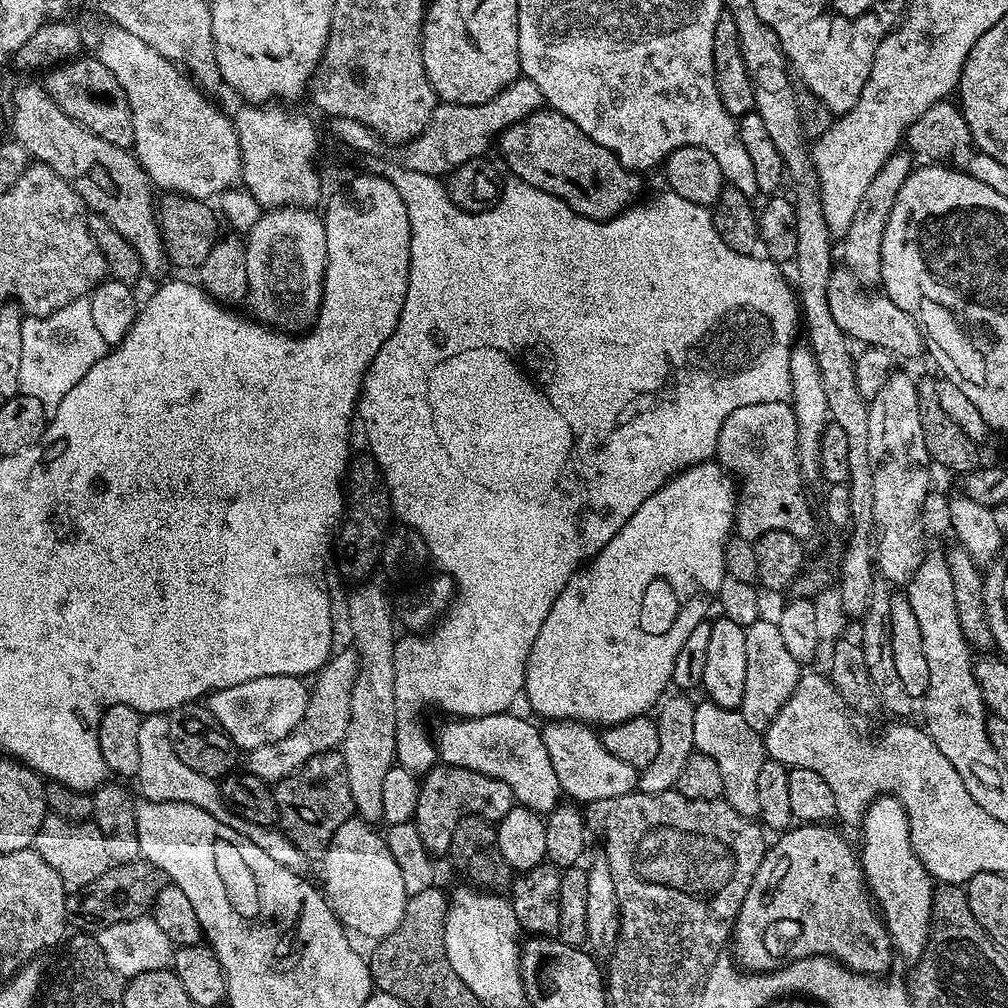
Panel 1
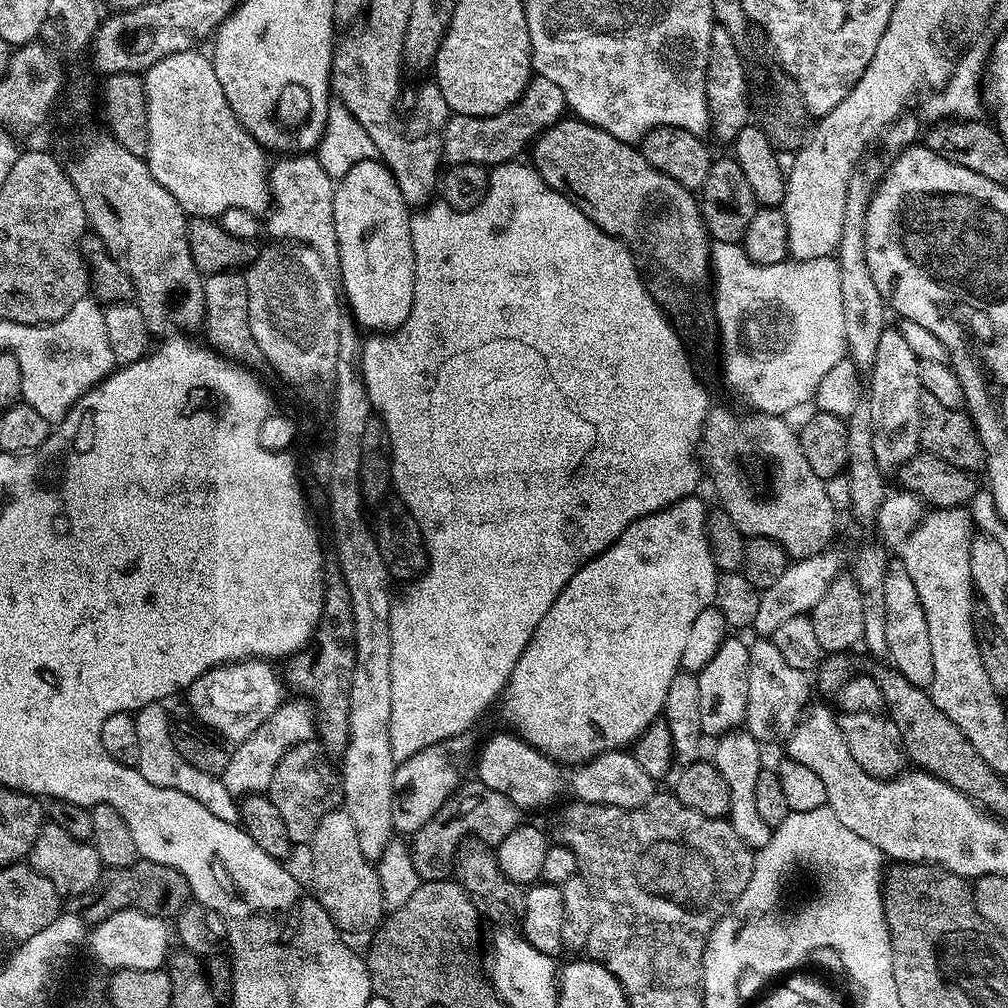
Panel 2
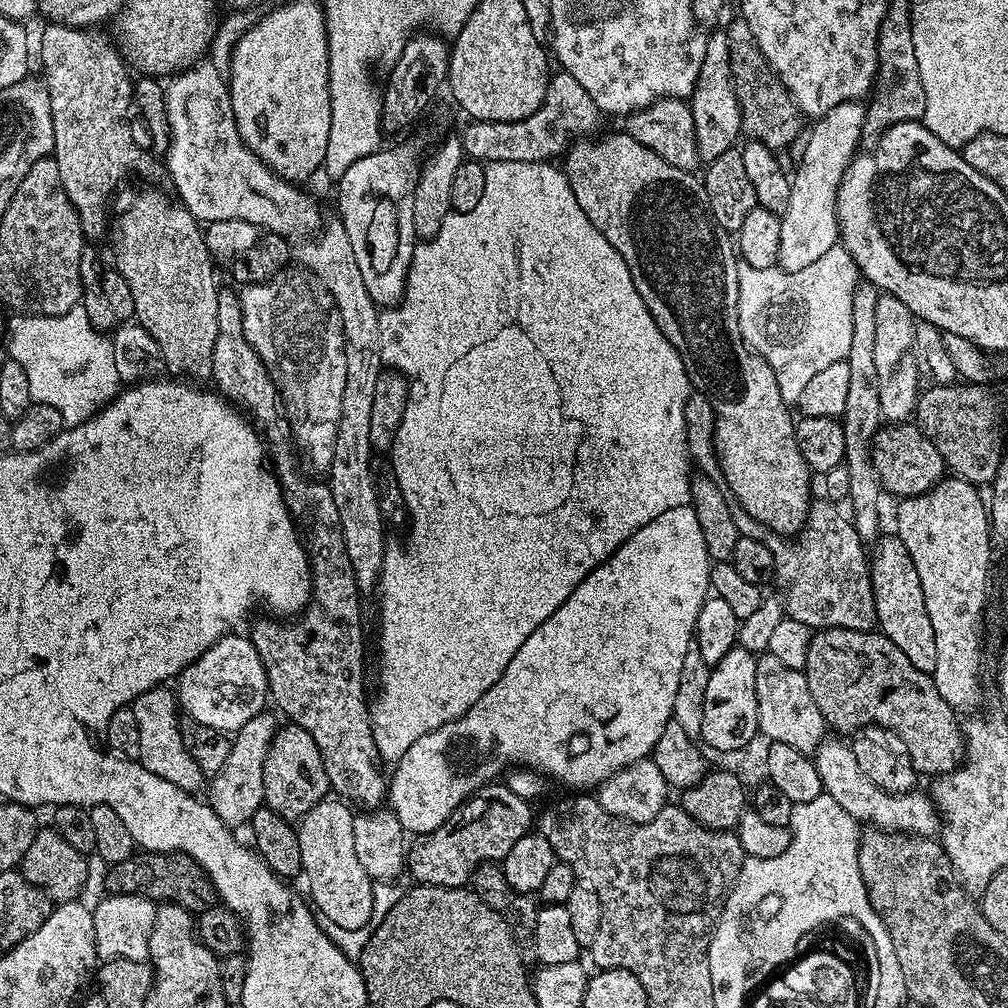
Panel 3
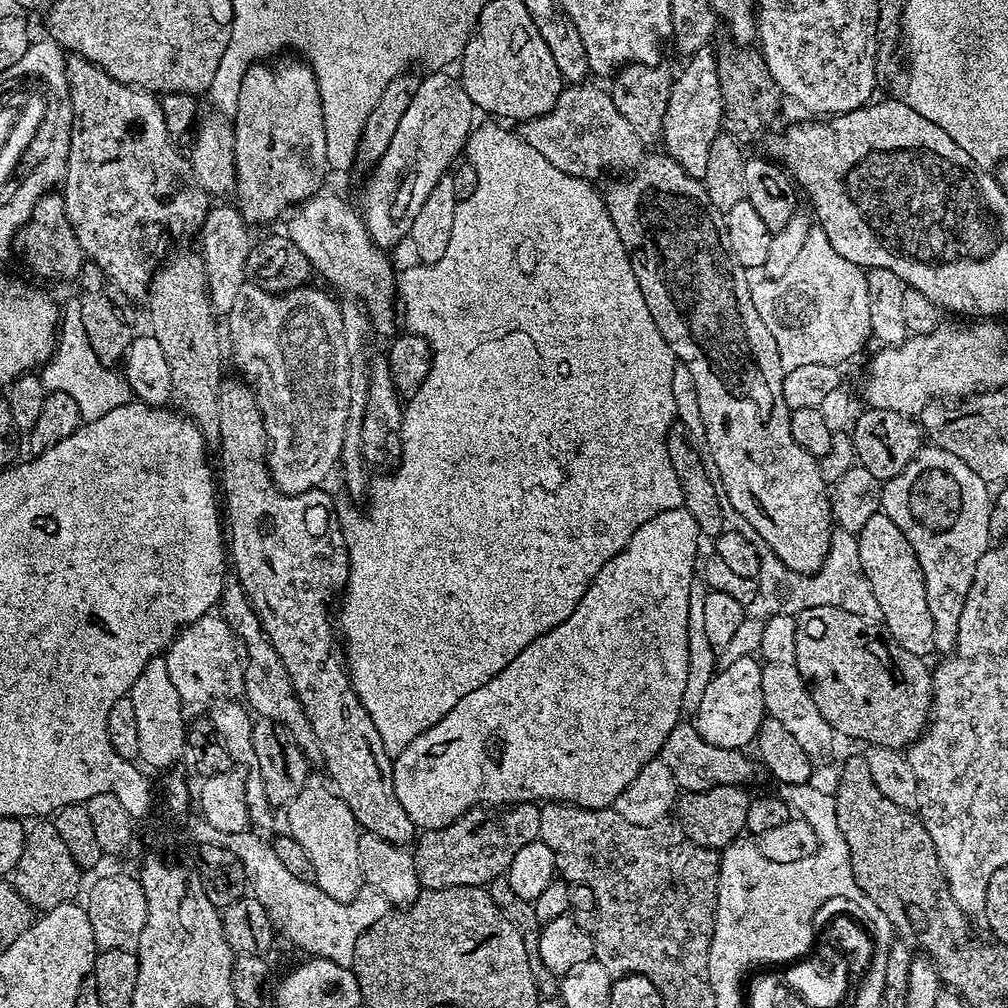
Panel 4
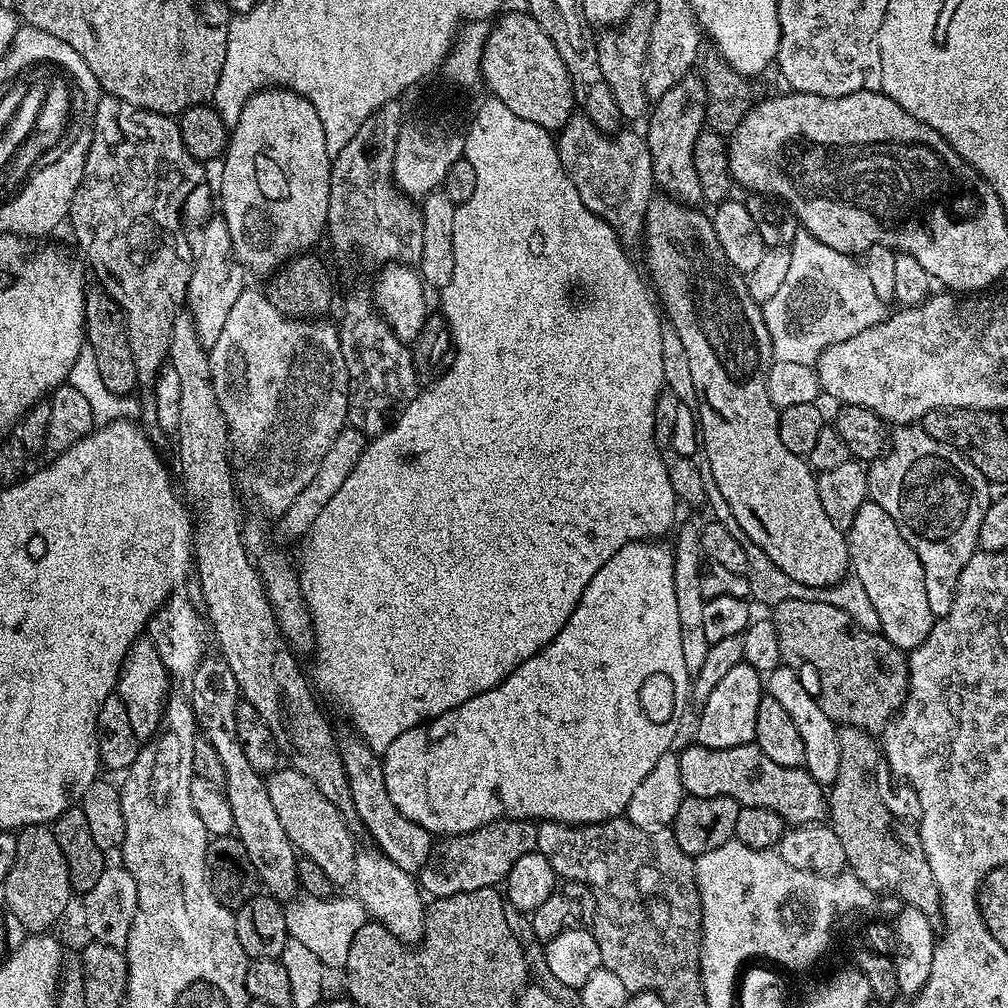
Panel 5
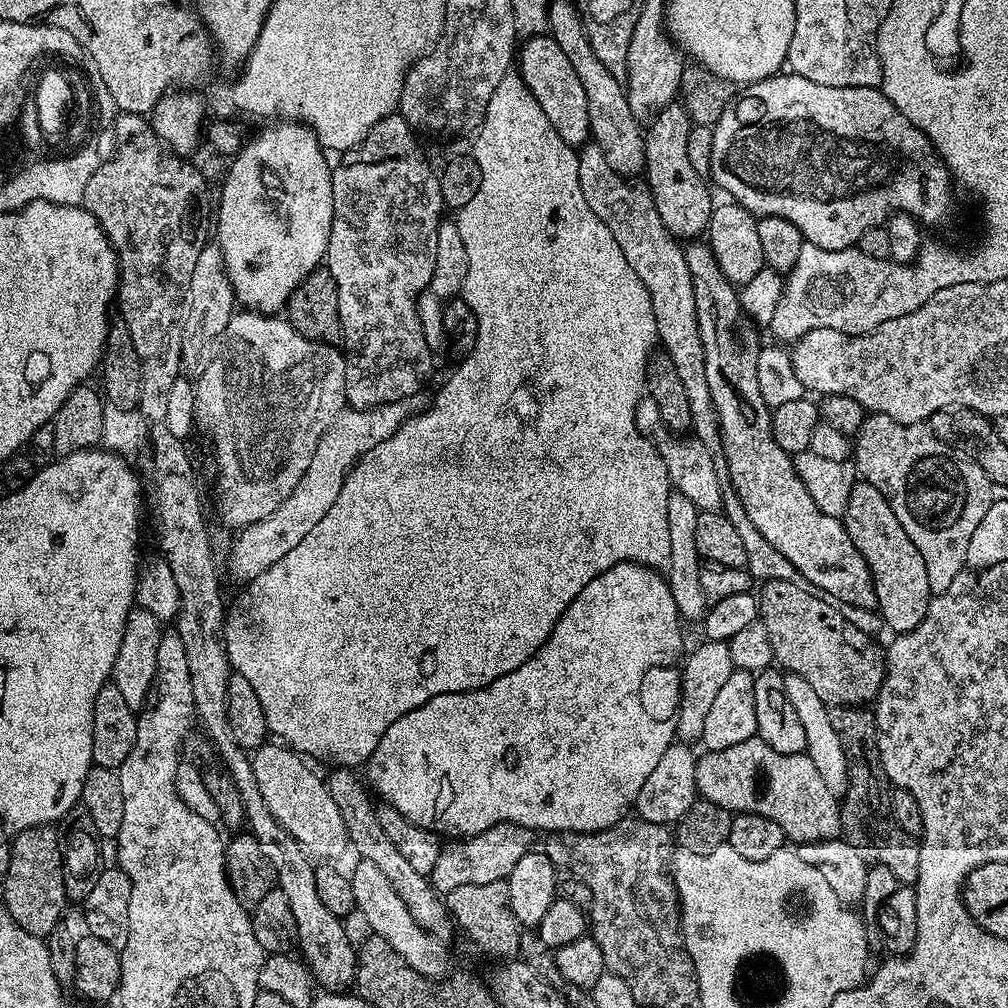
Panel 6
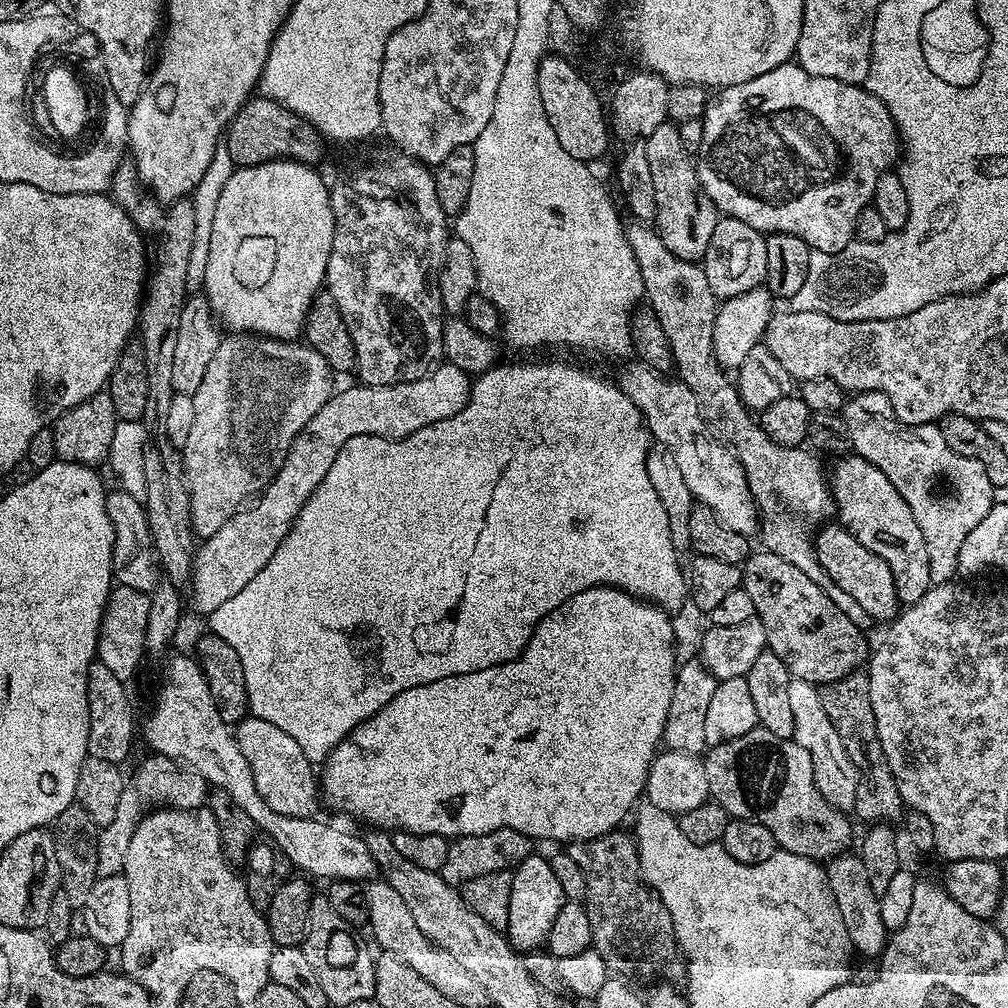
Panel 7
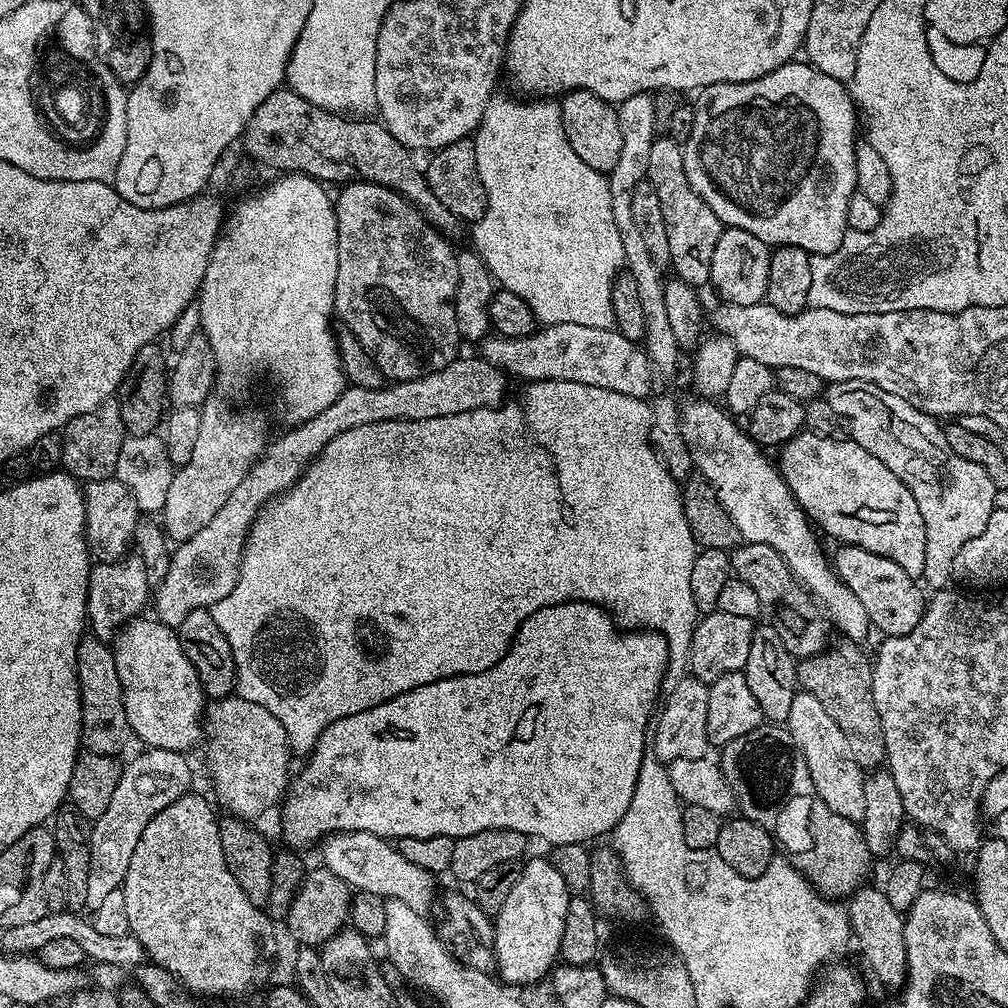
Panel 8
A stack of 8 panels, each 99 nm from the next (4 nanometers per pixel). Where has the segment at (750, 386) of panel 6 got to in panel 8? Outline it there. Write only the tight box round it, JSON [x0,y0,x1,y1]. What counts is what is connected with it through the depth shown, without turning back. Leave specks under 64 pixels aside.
[834,544,925,636]

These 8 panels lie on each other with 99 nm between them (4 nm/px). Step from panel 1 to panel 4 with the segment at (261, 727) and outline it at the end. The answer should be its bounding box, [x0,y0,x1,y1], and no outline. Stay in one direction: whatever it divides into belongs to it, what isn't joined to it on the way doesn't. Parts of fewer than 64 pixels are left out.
[163,614,244,705]

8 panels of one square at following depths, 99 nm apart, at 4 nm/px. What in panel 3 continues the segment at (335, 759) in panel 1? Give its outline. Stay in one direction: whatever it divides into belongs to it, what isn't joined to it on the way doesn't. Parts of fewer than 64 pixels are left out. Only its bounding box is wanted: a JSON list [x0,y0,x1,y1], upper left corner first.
[262,722,329,822]

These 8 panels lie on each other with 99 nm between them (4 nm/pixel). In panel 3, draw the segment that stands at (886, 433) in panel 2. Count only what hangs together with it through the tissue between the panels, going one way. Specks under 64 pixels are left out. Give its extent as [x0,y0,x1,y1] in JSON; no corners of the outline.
[874,294,922,422]

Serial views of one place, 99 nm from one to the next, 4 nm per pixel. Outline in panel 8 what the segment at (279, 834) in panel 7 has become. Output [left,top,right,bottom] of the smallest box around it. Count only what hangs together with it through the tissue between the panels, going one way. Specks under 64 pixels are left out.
[114,618,436,914]

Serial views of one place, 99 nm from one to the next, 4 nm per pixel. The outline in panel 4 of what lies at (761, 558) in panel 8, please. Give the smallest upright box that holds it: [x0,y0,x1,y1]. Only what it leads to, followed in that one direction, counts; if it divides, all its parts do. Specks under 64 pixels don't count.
[794,606,932,750]

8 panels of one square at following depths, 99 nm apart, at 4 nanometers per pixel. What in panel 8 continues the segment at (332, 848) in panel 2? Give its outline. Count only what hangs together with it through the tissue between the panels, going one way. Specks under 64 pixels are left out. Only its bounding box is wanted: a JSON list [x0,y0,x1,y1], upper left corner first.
[202,694,294,822]

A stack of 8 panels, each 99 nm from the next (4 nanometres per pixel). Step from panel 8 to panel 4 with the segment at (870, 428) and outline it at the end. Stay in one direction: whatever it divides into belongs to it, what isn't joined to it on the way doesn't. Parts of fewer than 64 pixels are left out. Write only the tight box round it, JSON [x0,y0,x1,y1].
[880,446,993,654]

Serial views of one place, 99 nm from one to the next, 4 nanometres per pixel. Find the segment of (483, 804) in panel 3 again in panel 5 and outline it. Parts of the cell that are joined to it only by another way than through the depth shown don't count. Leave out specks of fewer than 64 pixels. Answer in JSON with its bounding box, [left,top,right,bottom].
[418,820,538,897]

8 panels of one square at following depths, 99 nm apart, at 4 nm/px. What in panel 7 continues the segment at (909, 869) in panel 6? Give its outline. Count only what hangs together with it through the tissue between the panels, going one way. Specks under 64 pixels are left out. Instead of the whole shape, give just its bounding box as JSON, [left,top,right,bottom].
[820,670,902,822]

